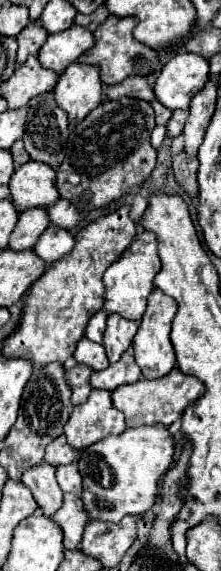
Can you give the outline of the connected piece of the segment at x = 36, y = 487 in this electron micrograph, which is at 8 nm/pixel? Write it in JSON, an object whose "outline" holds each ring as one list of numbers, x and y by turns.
{"outline":[[40,463,40,465,24,471,24,475,22,475,22,483,32,491,38,507,42,509,42,513,46,517,56,513,62,505,62,491,56,485,54,473,56,471,52,465]]}

